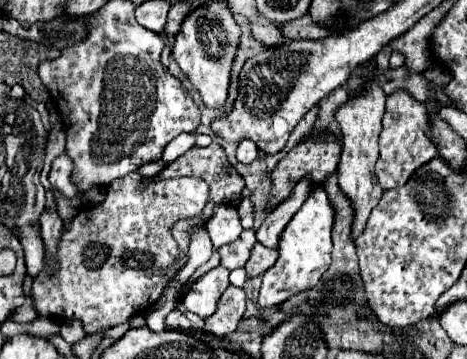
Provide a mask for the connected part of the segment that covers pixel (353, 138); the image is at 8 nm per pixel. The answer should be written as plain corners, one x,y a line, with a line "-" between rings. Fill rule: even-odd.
371,84
365,88
363,94
351,96
335,114
337,122
341,124
343,130
343,152
341,152
341,162
337,168
339,174
339,188
341,192
351,200
353,206
353,224
351,224
351,240
355,240
367,224
367,218
371,210
379,204
383,188
377,182
375,176
375,162
379,156
379,134
381,134
381,118
385,112
385,100
387,96
381,92
379,84

